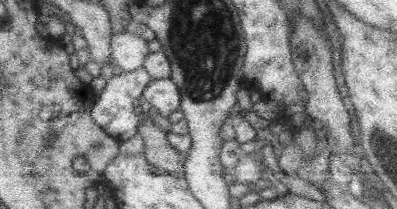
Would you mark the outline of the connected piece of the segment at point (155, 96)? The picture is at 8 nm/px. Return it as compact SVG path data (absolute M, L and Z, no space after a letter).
M151 79L142 90L140 107L151 106L158 111L158 116L167 117L179 109L180 92L176 84L166 79Z

